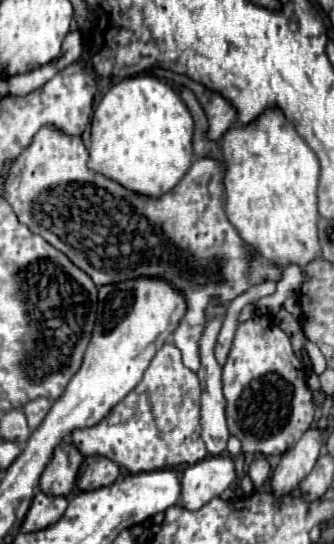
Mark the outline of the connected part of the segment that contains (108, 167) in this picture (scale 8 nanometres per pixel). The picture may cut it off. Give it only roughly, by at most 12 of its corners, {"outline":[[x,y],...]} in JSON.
{"outline":[[148,73],[94,111],[88,167],[164,195],[192,165],[192,115]]}

